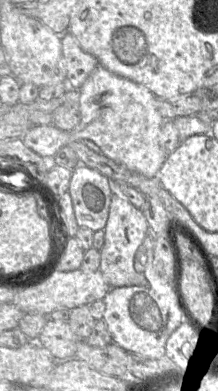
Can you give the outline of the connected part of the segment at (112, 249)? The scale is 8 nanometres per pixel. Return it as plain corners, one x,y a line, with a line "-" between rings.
113,195
109,216
103,231
105,241
100,249
99,271
110,287
145,285
144,274
136,271
134,265
137,251
143,244
148,232
148,223
143,212
123,198

